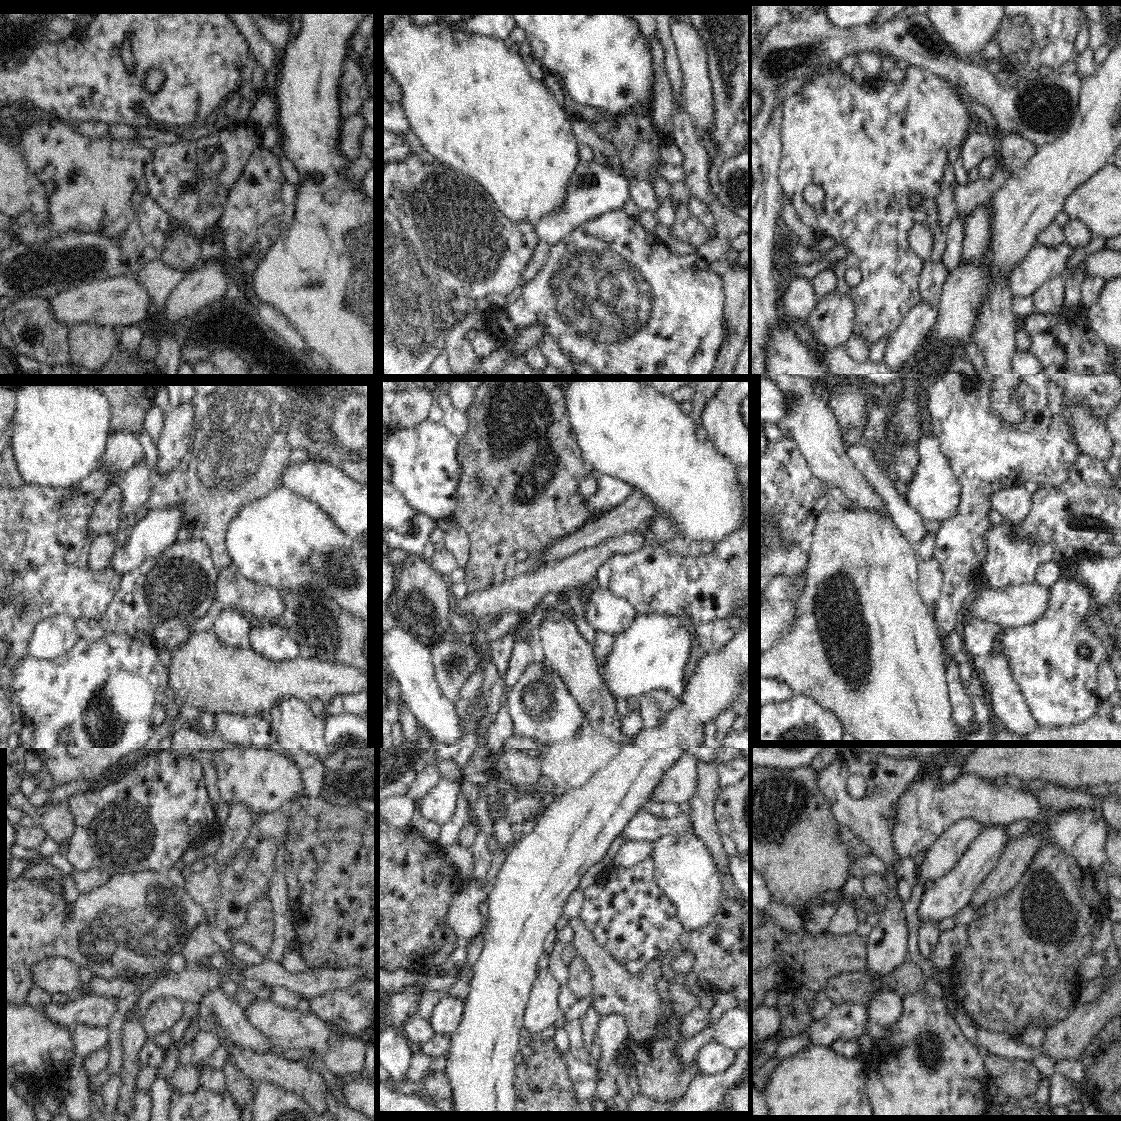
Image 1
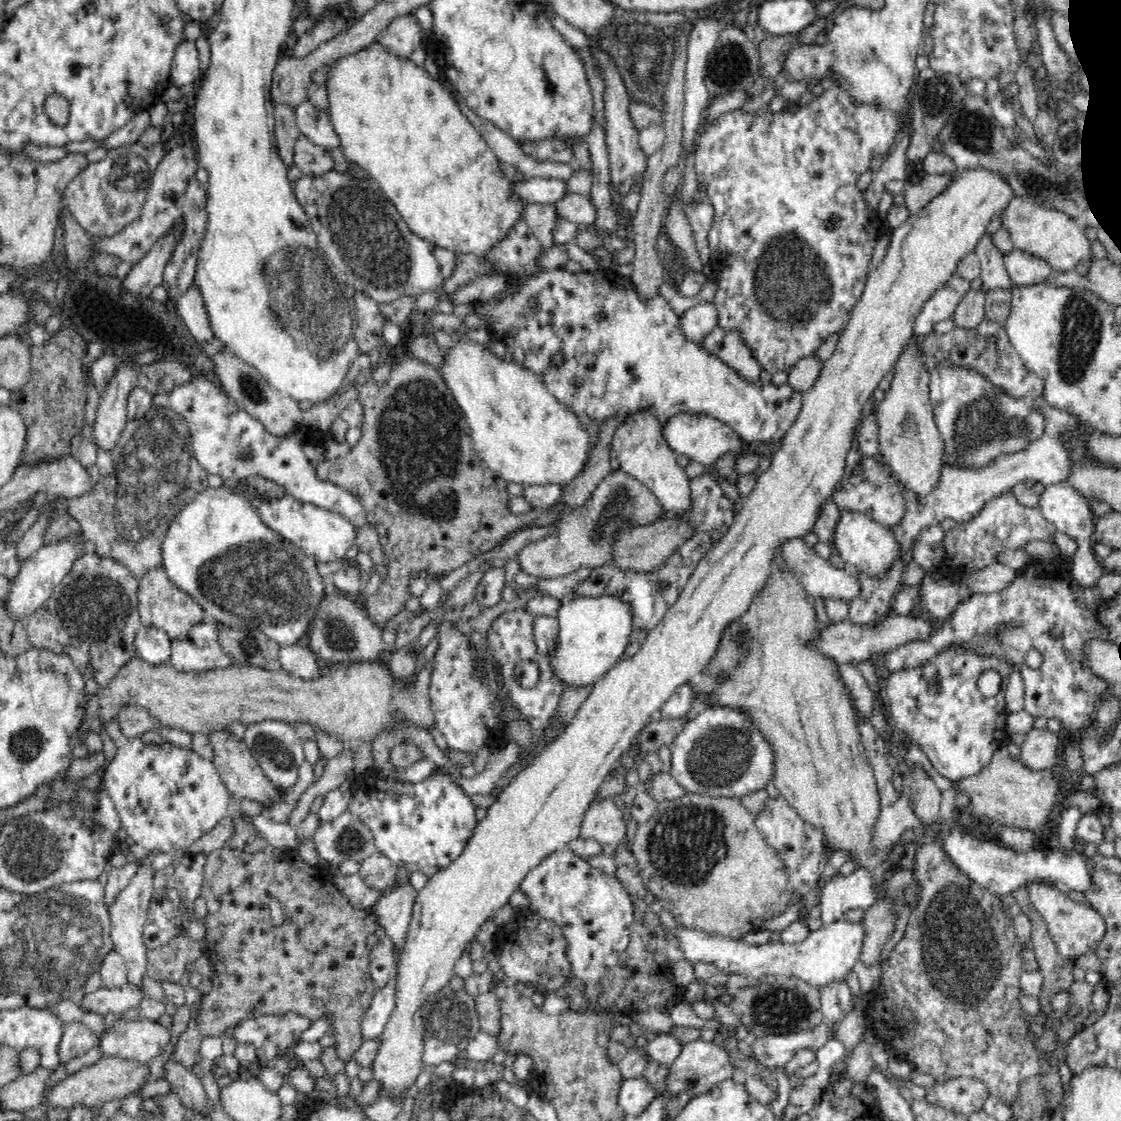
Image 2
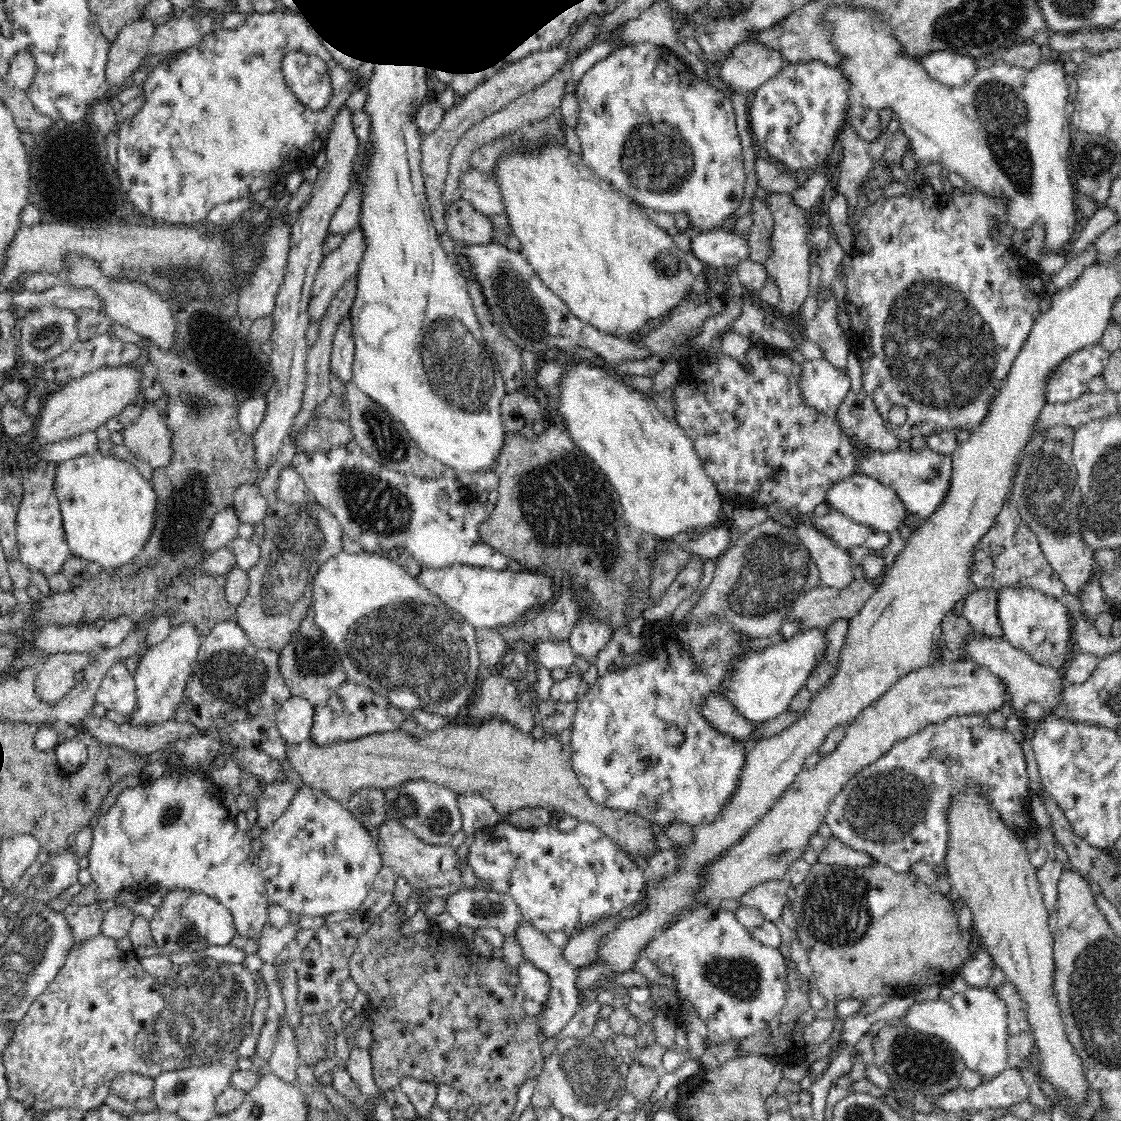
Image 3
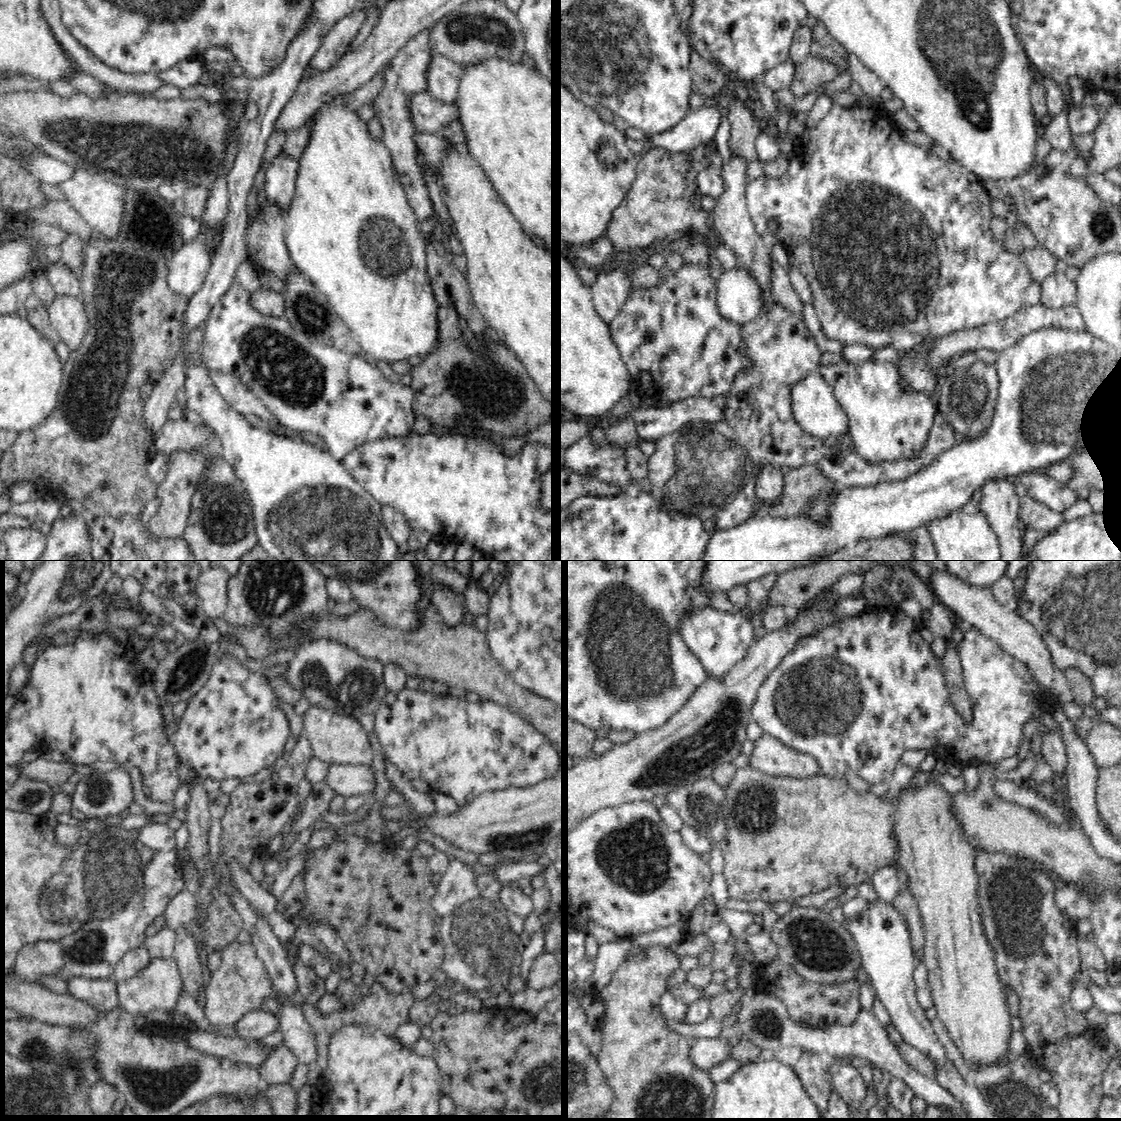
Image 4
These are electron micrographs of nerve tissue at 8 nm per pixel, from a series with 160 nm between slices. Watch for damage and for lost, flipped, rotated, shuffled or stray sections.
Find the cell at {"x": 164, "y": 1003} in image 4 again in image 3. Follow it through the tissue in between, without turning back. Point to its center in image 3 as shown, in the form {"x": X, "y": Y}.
{"x": 274, "y": 1111}

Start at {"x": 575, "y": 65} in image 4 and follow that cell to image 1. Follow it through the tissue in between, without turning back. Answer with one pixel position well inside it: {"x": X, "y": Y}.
{"x": 575, "y": 31}

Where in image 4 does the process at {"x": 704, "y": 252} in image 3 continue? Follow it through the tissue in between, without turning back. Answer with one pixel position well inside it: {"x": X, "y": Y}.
{"x": 701, "y": 125}

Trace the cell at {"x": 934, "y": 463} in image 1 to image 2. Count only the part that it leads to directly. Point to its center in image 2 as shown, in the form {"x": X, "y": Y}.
{"x": 868, "y": 547}

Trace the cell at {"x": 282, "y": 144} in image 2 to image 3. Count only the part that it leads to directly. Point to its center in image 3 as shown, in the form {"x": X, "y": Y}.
{"x": 505, "y": 87}

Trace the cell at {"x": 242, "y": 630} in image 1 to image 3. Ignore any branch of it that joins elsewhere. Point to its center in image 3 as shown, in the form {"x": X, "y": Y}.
{"x": 295, "y": 721}

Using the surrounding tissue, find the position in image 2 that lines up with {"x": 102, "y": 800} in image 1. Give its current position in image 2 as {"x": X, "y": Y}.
{"x": 11, "y": 819}

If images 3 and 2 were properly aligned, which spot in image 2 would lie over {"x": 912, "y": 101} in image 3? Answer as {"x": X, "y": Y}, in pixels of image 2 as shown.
{"x": 767, "y": 41}

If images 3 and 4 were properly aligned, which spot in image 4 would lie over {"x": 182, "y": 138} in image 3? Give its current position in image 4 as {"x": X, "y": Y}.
{"x": 120, "y": 3}

